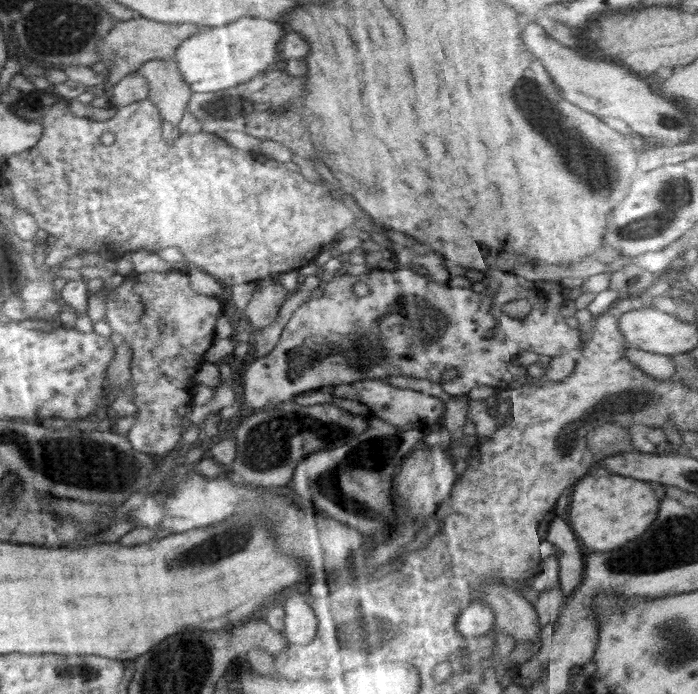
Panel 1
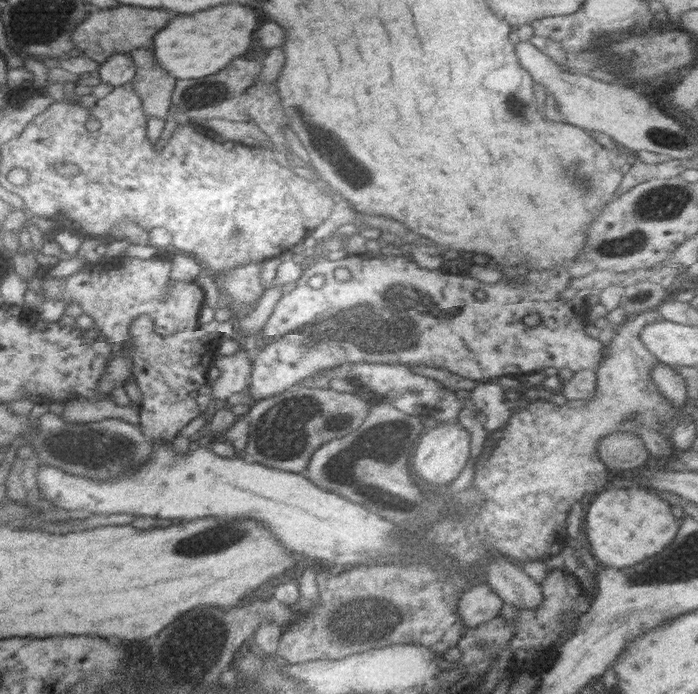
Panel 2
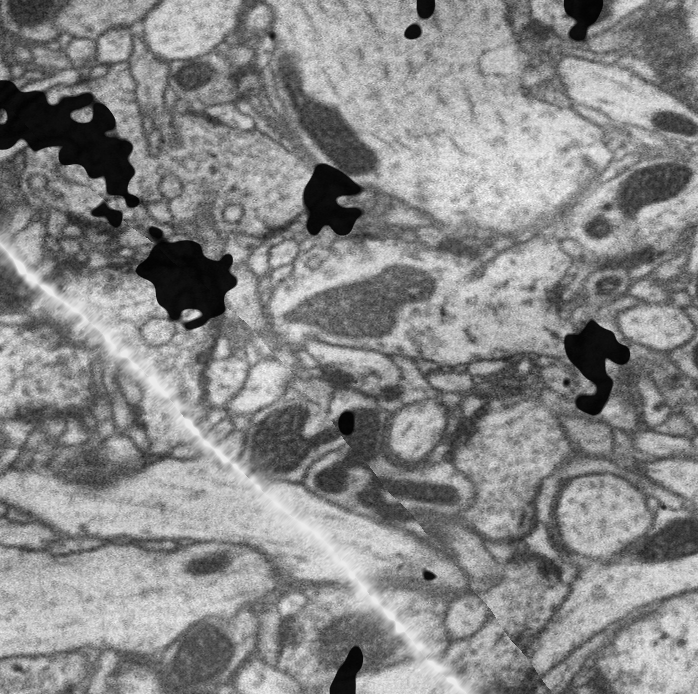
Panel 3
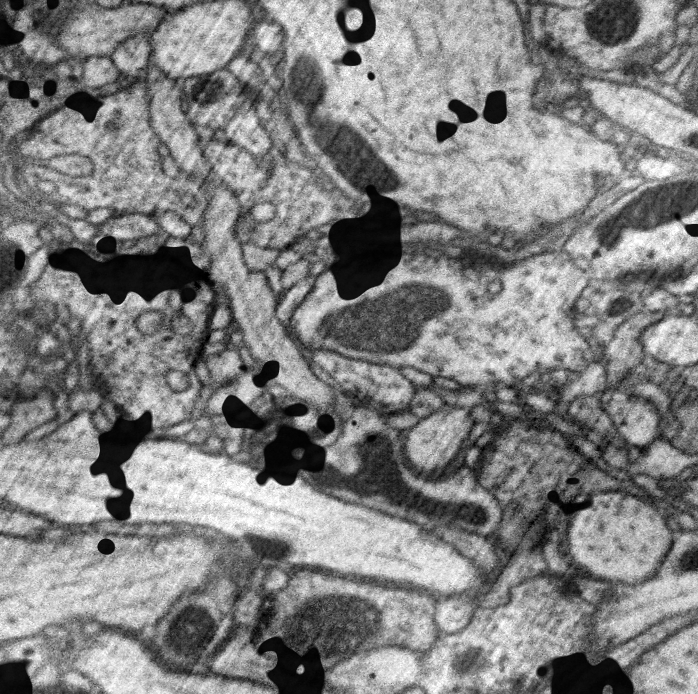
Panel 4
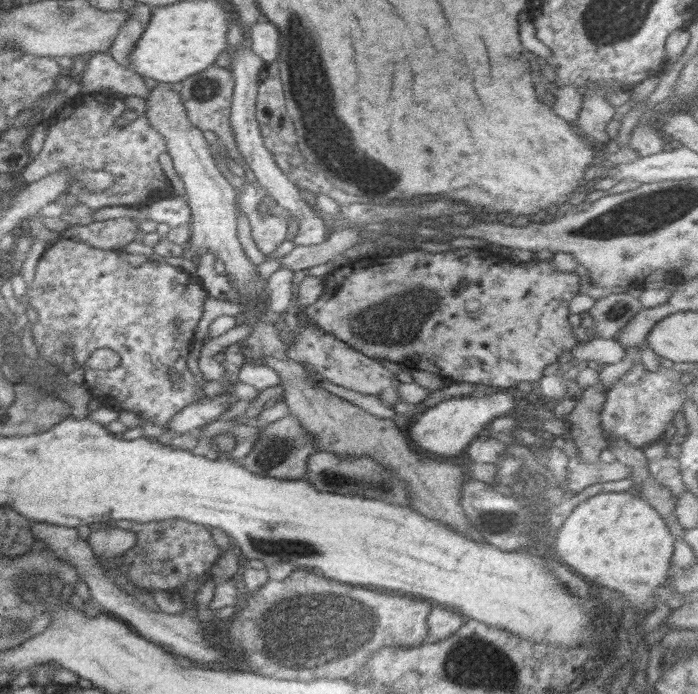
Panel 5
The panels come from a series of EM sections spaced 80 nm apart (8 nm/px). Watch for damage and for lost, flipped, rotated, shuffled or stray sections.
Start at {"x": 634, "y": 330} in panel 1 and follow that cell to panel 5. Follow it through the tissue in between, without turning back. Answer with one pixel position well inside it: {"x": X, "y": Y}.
{"x": 687, "y": 337}

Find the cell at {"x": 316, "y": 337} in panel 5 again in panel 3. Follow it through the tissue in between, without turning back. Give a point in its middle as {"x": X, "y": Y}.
{"x": 367, "y": 371}

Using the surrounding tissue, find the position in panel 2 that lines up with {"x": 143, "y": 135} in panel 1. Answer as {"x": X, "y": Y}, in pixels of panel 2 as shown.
{"x": 128, "y": 123}

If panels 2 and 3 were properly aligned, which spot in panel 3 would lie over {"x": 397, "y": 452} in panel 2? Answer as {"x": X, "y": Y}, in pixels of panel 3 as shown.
{"x": 367, "y": 437}

